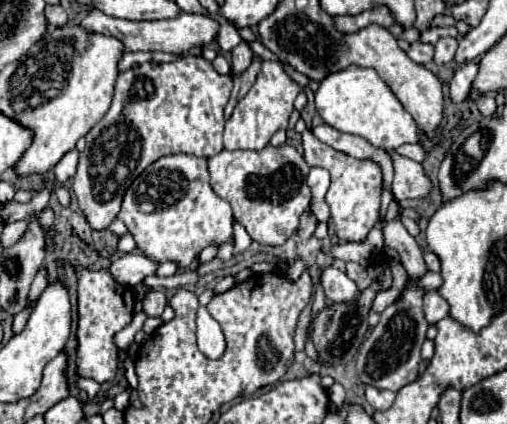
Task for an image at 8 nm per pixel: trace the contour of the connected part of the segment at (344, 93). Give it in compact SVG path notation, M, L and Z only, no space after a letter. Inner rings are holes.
M347 66L337 74L329 74L329 78L323 78L319 82L319 90L315 92L315 106L325 124L341 132L361 136L373 146L387 152L403 144L413 144L419 136L417 124L411 114L401 106L401 102L373 68Z

